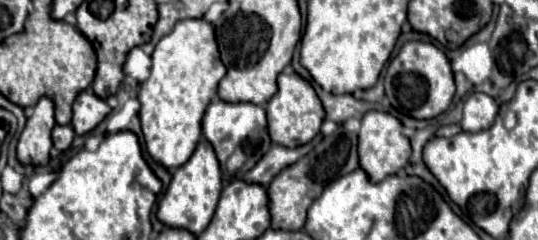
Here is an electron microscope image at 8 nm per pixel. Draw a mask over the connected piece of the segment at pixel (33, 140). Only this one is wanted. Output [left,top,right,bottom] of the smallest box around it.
[18,98,55,166]

